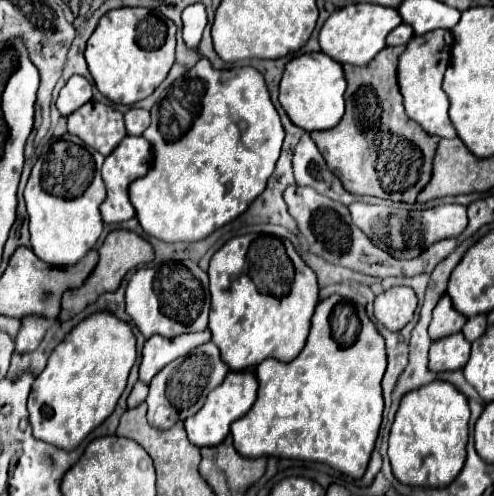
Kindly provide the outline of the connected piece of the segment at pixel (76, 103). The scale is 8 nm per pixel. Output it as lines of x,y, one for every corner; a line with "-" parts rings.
73,75
65,87
59,91
59,99
57,99
57,109
61,115
71,115
73,111
77,111
81,105
85,105
91,99
91,83
81,77
81,75

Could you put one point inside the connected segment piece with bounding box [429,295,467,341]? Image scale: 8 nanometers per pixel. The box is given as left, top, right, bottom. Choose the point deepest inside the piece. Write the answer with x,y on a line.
446,321

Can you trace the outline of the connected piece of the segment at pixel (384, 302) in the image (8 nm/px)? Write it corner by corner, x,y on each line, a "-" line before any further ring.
391,287
375,297
375,317
391,331
401,331
417,309
417,297
411,287

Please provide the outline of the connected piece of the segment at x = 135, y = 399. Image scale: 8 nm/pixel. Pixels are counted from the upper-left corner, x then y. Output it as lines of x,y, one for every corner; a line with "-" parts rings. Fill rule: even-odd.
137,381
137,383
135,383
135,387
133,387
133,389
131,389
131,393
129,393
127,405
129,405
129,407
137,407
139,403
143,403
143,401
145,401
145,397
147,397
147,391
149,391
149,387
147,387
143,381

